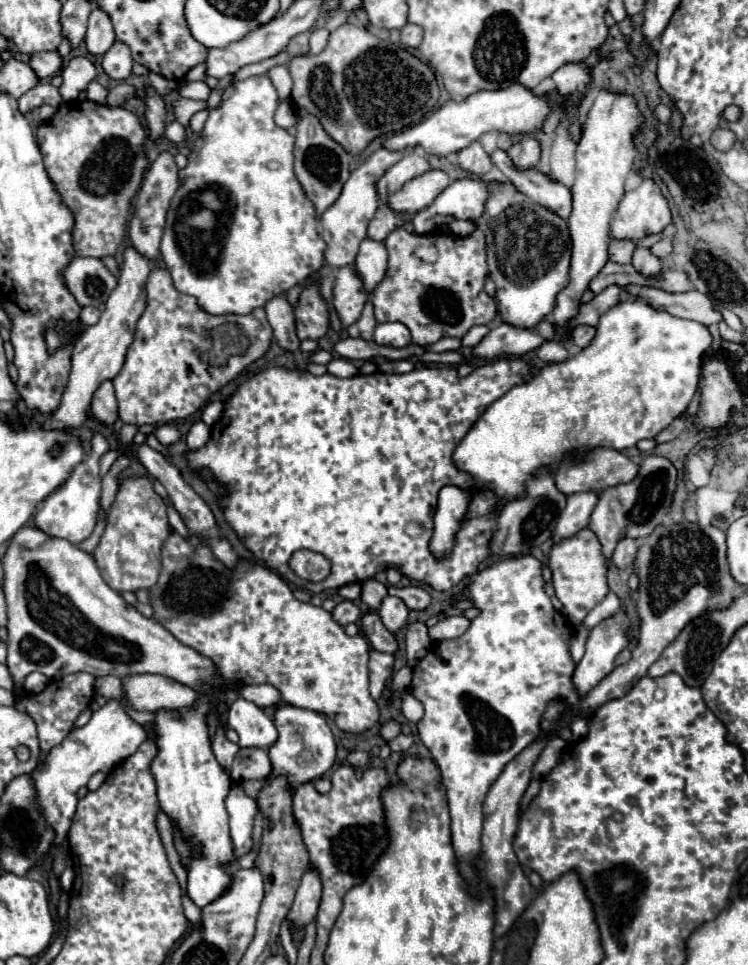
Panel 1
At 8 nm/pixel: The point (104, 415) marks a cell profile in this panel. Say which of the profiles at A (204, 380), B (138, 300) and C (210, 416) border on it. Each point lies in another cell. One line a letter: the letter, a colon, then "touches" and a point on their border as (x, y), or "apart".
A: touches (115, 398)
B: touches (95, 391)
C: apart

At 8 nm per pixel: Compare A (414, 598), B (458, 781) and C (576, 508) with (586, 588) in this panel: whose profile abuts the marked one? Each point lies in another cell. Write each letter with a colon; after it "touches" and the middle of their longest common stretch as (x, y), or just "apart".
A: apart
B: touches (567, 618)
C: touches (571, 535)

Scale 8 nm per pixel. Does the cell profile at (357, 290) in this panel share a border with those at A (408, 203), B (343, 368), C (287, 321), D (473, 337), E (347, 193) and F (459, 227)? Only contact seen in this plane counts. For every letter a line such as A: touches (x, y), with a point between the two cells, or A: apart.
A: apart
B: apart
C: apart
D: apart
E: touches (344, 266)
F: apart

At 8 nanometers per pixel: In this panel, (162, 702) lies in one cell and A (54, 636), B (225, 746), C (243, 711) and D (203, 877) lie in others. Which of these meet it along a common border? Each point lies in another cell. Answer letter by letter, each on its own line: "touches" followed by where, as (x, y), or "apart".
A: touches (165, 676)
B: apart
C: apart
D: touches (177, 710)

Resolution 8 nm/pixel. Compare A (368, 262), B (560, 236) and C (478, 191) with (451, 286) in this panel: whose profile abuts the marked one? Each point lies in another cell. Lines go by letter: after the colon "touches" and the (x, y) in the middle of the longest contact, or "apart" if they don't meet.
A: touches (386, 268)
B: touches (485, 256)
C: touches (425, 233)

